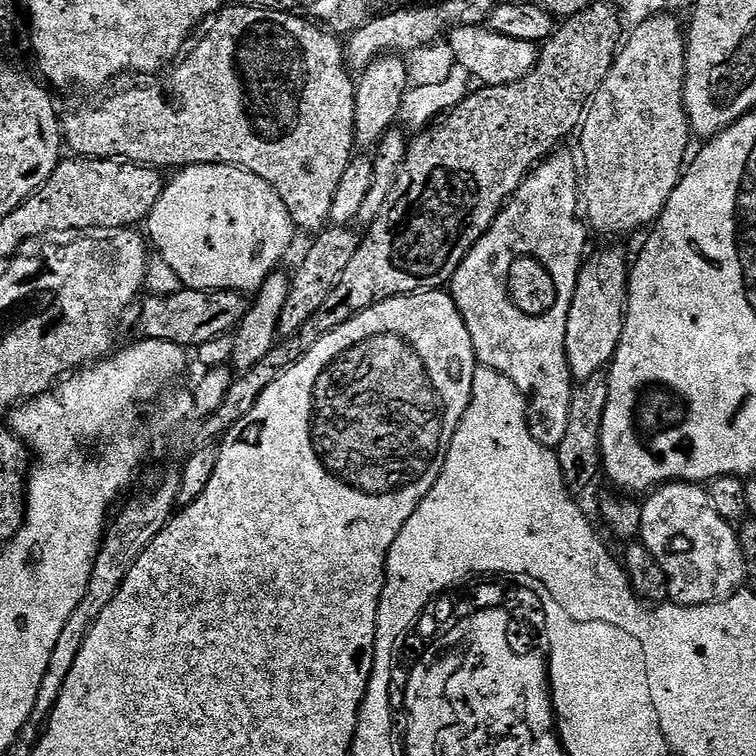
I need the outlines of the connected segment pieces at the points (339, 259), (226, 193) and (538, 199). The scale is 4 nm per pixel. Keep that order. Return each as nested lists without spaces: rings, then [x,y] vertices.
[[[328,226],[315,237],[316,240],[308,248],[308,253],[300,260],[300,269],[296,276],[291,277],[292,289],[286,294],[286,302],[282,309],[282,318],[278,318],[277,333],[281,337],[293,336],[306,326],[306,321],[326,302],[326,294],[334,290],[338,278],[342,278],[342,270],[346,270],[350,258],[358,250],[361,242],[359,235],[352,233],[353,229],[348,226]]]
[[[193,164],[177,171],[173,176],[176,177],[173,180],[169,179],[165,183],[164,192],[158,198],[154,210],[148,215],[146,221],[146,229],[148,228],[146,236],[150,241],[151,247],[174,270],[174,273],[178,274],[178,278],[181,279],[185,289],[228,289],[243,294],[255,293],[256,289],[262,286],[264,279],[281,267],[280,259],[287,254],[288,247],[292,244],[294,225],[286,206],[282,202],[282,198],[278,198],[276,191],[265,180],[258,178],[258,174],[250,174],[245,168],[235,168],[229,164]]]
[[[564,151],[553,152],[551,156],[546,157],[541,164],[532,169],[532,173],[525,178],[522,186],[518,186],[516,193],[508,200],[508,203],[498,214],[498,218],[490,226],[490,230],[484,235],[483,243],[488,244],[489,252],[483,252],[483,247],[480,246],[473,248],[472,253],[460,263],[450,281],[452,301],[458,306],[458,314],[462,314],[462,322],[466,322],[466,330],[470,330],[470,342],[474,346],[477,361],[483,367],[498,370],[498,374],[510,378],[510,382],[514,382],[514,386],[518,386],[518,390],[527,398],[528,429],[534,442],[553,450],[562,442],[562,438],[566,434],[566,422],[570,419],[570,402],[572,401],[574,381],[570,374],[570,366],[566,362],[566,318],[570,314],[570,302],[574,298],[580,265],[586,259],[584,247],[588,244],[588,236],[590,237],[589,229],[581,216],[582,176],[578,171],[578,160],[573,153],[571,156],[570,153]]]

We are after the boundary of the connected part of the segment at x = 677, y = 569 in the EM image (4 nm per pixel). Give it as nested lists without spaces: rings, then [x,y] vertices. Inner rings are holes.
[[[662,484],[647,493],[642,504],[642,524],[639,539],[644,540],[644,548],[652,555],[654,563],[660,567],[664,580],[668,583],[667,599],[682,606],[702,606],[713,604],[733,596],[745,583],[744,550],[742,540],[736,537],[737,529],[728,524],[708,503],[707,491],[698,484]]]

